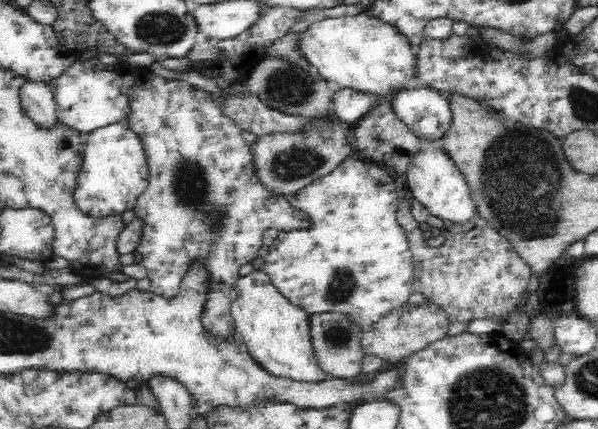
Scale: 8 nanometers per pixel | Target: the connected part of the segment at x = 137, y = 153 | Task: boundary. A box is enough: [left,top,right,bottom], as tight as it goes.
[74,121,149,218]

